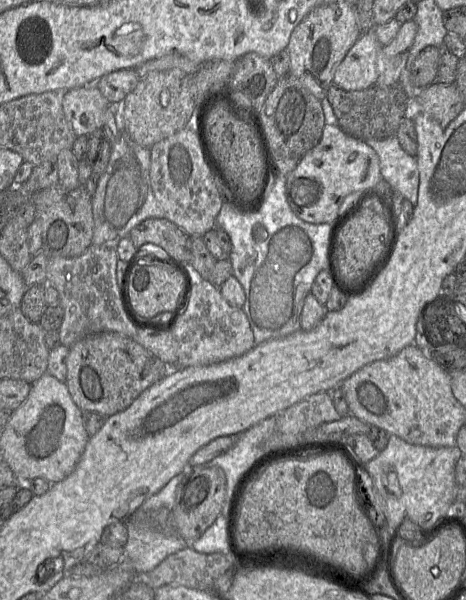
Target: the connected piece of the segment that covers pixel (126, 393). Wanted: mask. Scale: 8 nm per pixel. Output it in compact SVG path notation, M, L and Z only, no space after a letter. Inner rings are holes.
M103 332L103 333L86 336L78 340L69 347L69 353L66 359L67 374L66 374L65 384L68 387L68 391L73 401L82 412L96 412L104 416L111 416L127 409L143 391L145 391L146 389L148 389L149 387L151 387L152 385L159 382L167 375L169 375L170 365L177 365L177 364L164 363L162 360L154 356L152 353L150 353L147 349L145 349L142 345L137 343L132 338L120 335L119 333Z

